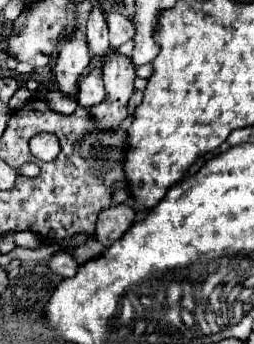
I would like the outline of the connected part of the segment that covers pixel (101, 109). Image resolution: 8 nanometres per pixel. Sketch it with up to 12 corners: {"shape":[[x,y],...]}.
{"shape":[[117,49],[103,55],[107,97],[91,109],[99,129],[129,115],[135,67]]}

